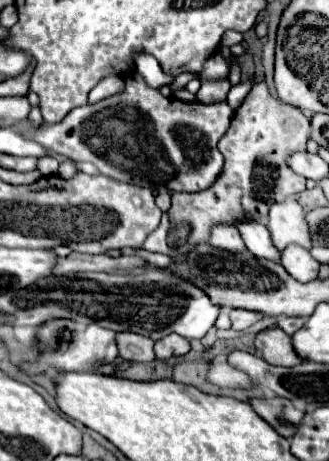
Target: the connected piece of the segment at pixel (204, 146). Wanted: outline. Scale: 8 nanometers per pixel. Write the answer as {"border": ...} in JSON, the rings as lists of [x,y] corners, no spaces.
{"border":[[[133,73],[121,93],[93,105],[87,103],[77,107],[55,125],[45,123],[35,129],[27,119],[21,135],[35,139],[43,147],[51,147],[69,159],[89,161],[109,179],[149,189],[165,187],[171,193],[195,193],[211,187],[223,169],[223,155],[219,153],[217,143],[229,129],[231,117],[233,109],[225,101],[177,103],[173,97],[163,97],[159,89],[151,89],[139,73]]]}

